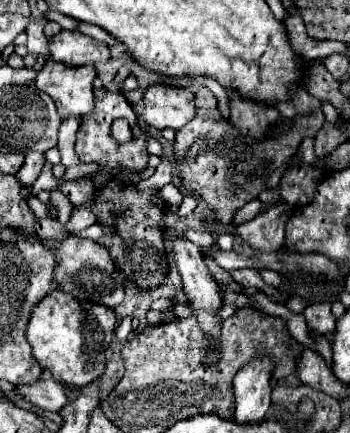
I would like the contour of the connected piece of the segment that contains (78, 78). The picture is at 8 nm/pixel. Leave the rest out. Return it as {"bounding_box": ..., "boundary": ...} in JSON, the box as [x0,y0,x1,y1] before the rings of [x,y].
{"bounding_box":[36,60,94,118],"boundary":[[[50,60],[36,74],[36,86],[54,100],[62,118],[70,118],[94,110],[94,78],[94,66],[66,68]]]}

